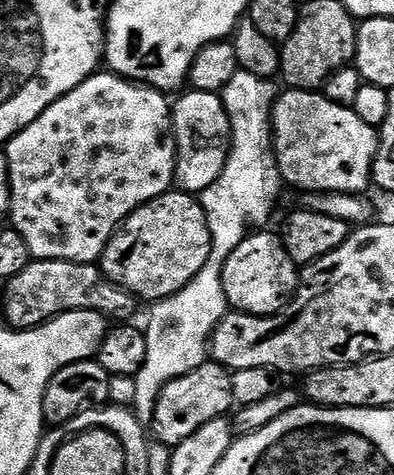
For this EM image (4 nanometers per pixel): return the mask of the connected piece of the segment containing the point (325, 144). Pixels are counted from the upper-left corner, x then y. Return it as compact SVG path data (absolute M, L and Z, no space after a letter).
M288 89L277 98L272 109L272 138L276 145L276 164L285 184L297 187L297 192L329 191L358 195L367 192L372 183L372 166L378 146L377 128L366 125L358 113L343 107L316 91Z

